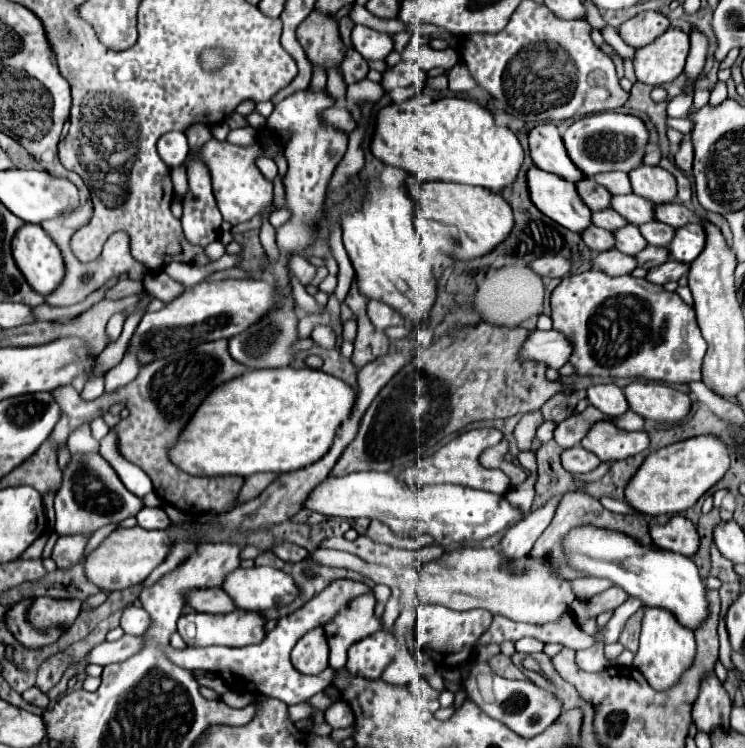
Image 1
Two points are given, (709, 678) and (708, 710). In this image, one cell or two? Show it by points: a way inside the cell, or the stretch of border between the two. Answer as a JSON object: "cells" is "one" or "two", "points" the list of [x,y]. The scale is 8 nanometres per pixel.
{"cells":"one","points":[[703,706]]}

